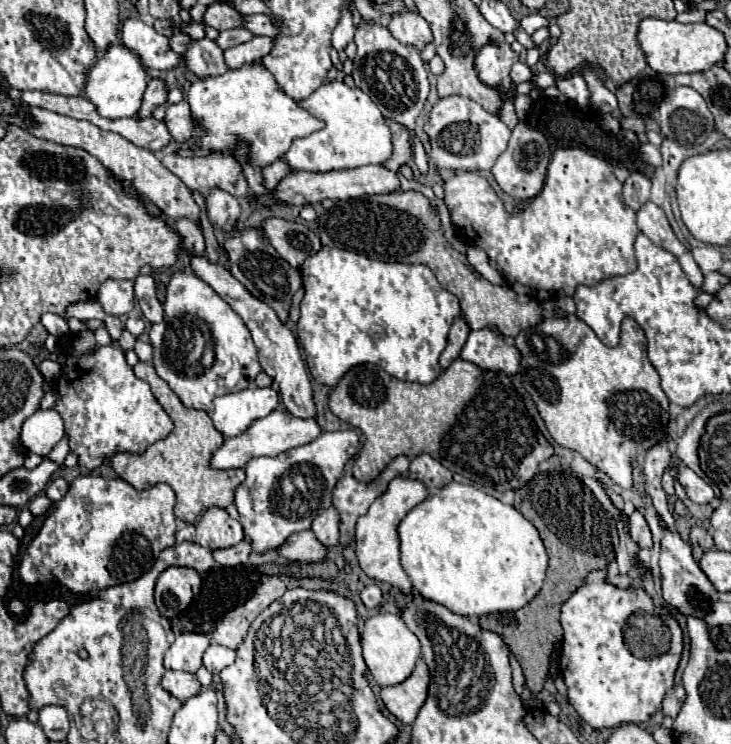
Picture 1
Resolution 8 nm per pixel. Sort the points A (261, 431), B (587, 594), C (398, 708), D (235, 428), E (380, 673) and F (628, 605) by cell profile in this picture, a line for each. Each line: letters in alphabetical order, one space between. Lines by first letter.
A
B F
C
D
E

